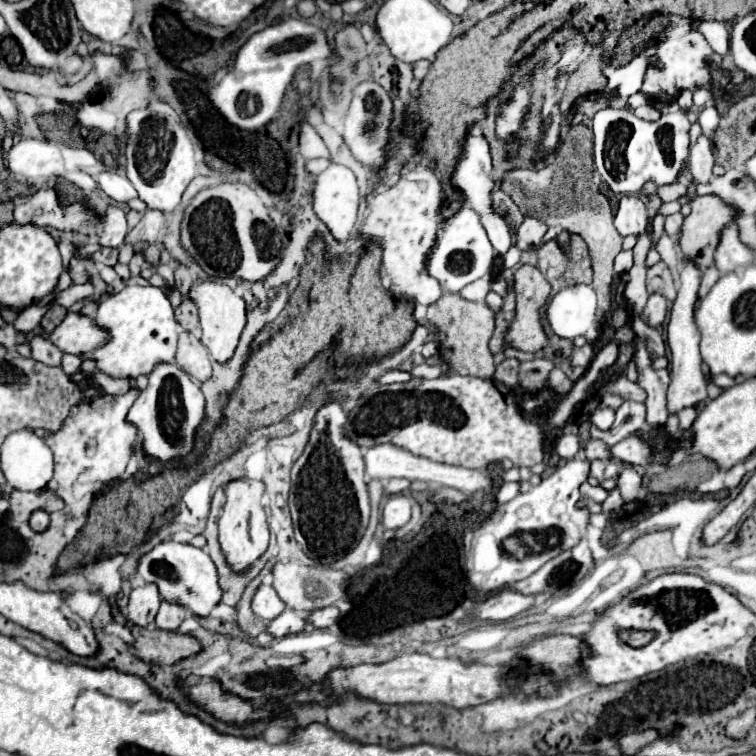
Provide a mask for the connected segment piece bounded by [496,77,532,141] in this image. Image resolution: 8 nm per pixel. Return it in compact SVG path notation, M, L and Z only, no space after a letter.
M526 77L514 91L512 101L502 105L502 113L496 119L496 133L510 141L514 133L518 133L522 129L522 117L528 111L528 101L530 101L530 91L528 91L528 83L532 77Z

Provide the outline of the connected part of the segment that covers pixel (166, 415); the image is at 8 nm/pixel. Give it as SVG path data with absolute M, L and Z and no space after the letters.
M162 363L148 375L148 387L140 391L134 405L130 407L126 419L136 425L142 437L142 451L154 461L172 461L182 459L194 449L196 429L206 419L206 401L198 383L188 377L174 363Z

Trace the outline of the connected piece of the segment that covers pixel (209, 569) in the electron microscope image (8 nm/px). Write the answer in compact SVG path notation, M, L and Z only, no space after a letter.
M162 541L150 553L140 559L138 573L146 583L154 583L160 589L160 597L168 603L184 605L198 617L208 617L210 611L220 603L222 589L218 585L216 565L210 555L198 547L178 541Z

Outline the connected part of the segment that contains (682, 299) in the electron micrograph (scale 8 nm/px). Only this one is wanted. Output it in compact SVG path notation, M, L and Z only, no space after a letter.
M684 261L682 269L680 269L680 291L678 297L672 305L670 311L670 323L668 323L668 345L670 345L670 375L672 375L672 383L668 387L668 397L666 397L666 405L668 405L668 413L676 415L686 407L696 405L698 401L706 401L708 393L706 393L706 377L702 373L702 357L698 351L698 343L700 343L700 333L698 327L694 323L694 311L696 311L696 301L698 301L698 285L700 285L700 271L692 261Z

